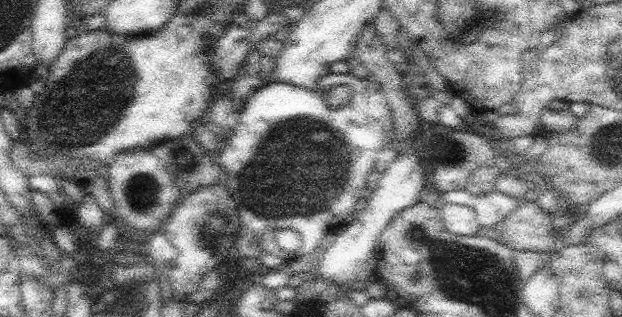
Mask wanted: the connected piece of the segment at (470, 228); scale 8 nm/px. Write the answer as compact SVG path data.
M444 203L439 209L446 230L456 235L476 236L481 228L476 212L469 205Z

